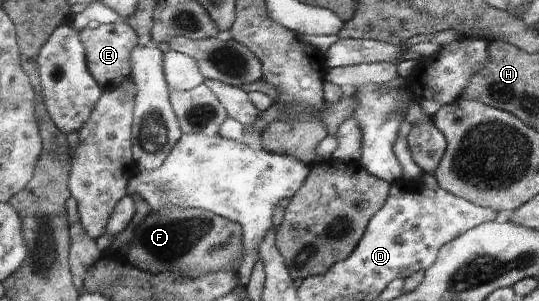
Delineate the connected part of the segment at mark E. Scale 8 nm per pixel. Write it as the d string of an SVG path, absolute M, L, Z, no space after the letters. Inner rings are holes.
M119 20L109 25L101 24L97 29L87 27L83 29L83 43L87 49L87 66L101 89L114 89L127 80L131 74L130 53L138 44L136 33L129 24Z

